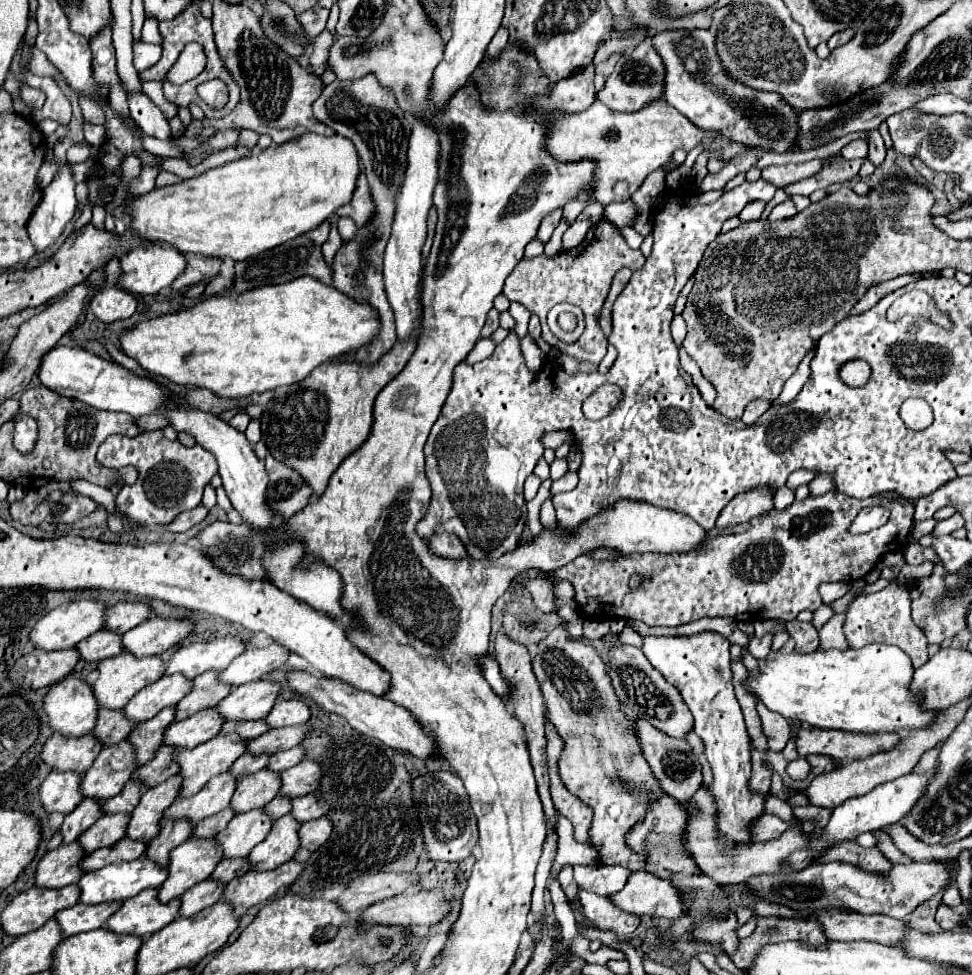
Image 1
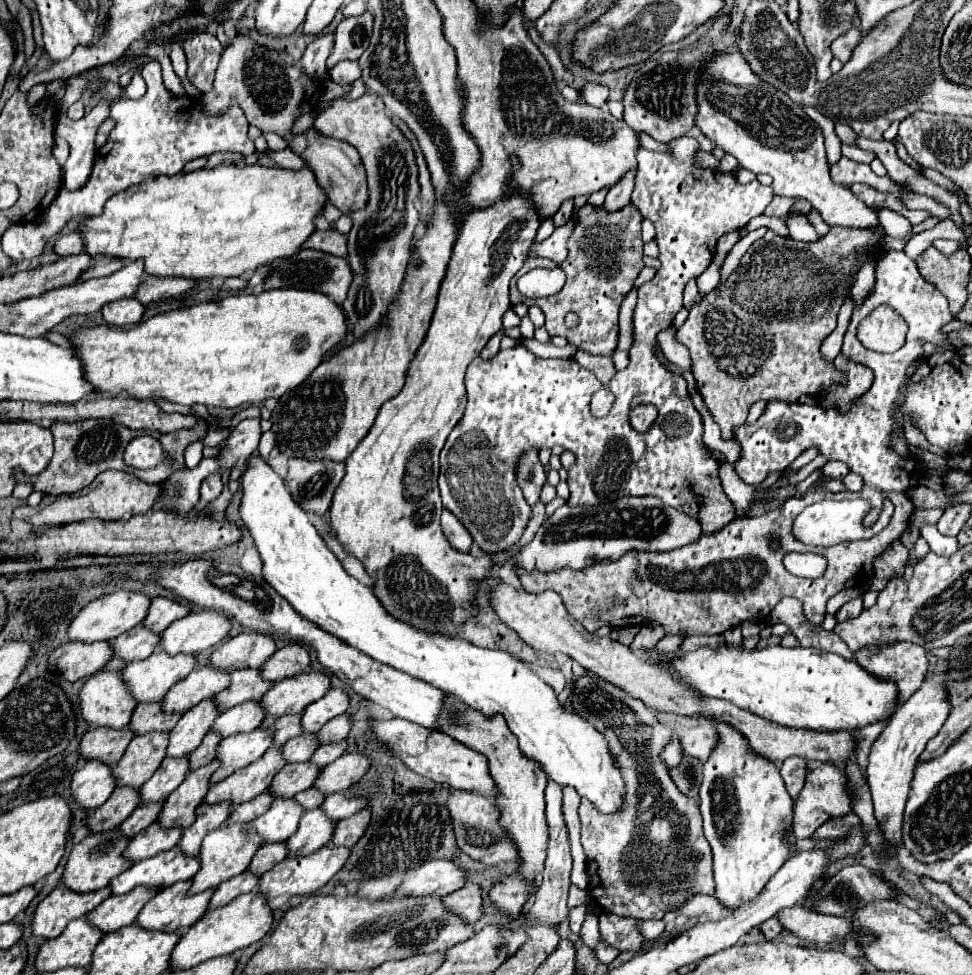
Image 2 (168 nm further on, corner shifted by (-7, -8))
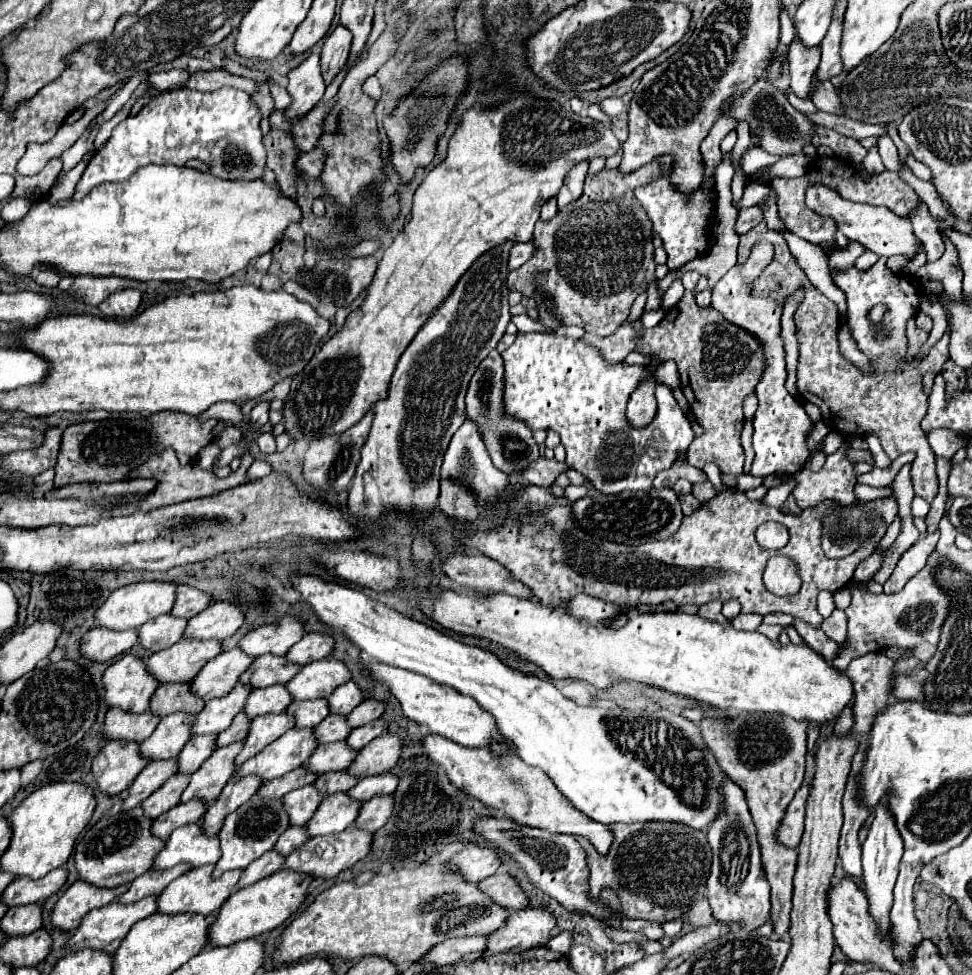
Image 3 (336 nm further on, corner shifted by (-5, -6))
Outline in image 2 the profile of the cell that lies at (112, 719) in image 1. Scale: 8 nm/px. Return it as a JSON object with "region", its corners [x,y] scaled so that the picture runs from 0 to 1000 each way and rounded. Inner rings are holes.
{"region":[[[165,719],[146,721],[138,727],[138,733],[136,733],[132,746],[134,746],[134,750],[138,750],[138,754],[150,754],[154,750],[175,750],[175,746],[179,746],[183,737],[185,737],[185,733],[167,731]]]}

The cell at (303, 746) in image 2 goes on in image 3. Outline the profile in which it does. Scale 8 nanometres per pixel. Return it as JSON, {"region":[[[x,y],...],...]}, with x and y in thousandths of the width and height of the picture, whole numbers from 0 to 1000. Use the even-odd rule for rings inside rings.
{"region":[[[337,733],[329,744],[325,744],[323,754],[327,758],[327,762],[344,762],[350,758],[356,758],[358,752],[362,750],[362,746],[356,739],[356,733]]]}

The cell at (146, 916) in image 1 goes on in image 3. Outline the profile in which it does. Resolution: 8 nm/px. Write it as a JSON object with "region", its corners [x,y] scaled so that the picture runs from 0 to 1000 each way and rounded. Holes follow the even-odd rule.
{"region":[[[210,887],[210,889],[202,889],[193,895],[189,895],[187,899],[183,899],[181,904],[177,904],[167,916],[165,916],[165,924],[163,924],[163,934],[165,936],[206,936],[206,938],[214,938],[224,934],[230,924],[239,918],[239,914],[243,912],[243,904],[247,904],[247,891],[243,895],[230,895],[228,899],[220,902],[218,899],[218,891],[220,887]]]}

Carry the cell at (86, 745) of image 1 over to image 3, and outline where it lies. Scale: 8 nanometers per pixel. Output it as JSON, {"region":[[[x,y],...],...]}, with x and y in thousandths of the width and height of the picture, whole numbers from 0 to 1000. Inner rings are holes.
{"region":[[[113,727],[109,731],[107,750],[111,758],[130,758],[130,760],[144,762],[158,752],[163,742],[165,742],[165,735],[158,735],[154,729],[132,731],[123,727]]]}

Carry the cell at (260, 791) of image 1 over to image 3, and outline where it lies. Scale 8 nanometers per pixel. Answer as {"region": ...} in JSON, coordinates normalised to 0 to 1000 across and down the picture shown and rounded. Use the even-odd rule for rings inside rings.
{"region":[[[356,760],[335,762],[335,764],[327,764],[327,768],[321,772],[317,783],[313,785],[327,795],[335,791],[350,791],[362,785],[362,781],[366,778],[366,772],[368,772],[366,768],[358,768]]]}

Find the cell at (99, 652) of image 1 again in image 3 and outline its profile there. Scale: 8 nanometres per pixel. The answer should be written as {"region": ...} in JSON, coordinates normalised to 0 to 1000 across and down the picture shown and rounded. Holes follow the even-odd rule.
{"region":[[[165,631],[152,639],[148,639],[142,645],[144,651],[144,662],[148,662],[154,668],[167,668],[179,659],[183,659],[189,653],[189,641],[193,637],[185,635],[185,633],[177,633],[173,631]]]}

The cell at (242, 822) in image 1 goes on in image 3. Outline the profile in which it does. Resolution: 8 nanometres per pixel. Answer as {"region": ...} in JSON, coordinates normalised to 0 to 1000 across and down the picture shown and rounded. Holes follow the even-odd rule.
{"region":[[[323,805],[298,811],[292,817],[292,828],[298,836],[298,846],[315,846],[321,840],[321,834],[325,834],[329,822],[331,813]]]}

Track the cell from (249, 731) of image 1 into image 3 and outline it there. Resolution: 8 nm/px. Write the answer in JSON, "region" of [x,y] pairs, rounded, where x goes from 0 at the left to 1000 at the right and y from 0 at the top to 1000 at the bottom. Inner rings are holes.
{"region":[[[323,717],[323,719],[307,719],[302,729],[305,746],[325,746],[333,735],[337,735],[337,719]]]}

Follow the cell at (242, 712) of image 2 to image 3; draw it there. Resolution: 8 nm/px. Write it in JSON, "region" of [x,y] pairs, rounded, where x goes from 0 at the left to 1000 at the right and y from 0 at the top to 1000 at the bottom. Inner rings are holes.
{"region":[[[280,703],[276,707],[261,707],[253,719],[251,729],[257,735],[274,733],[274,731],[292,731],[292,727],[300,721],[300,713],[294,703]]]}

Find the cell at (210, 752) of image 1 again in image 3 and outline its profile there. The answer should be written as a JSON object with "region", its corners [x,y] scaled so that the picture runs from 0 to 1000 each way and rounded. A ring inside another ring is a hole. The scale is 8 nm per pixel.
{"region":[[[274,731],[274,733],[261,735],[261,739],[257,742],[257,752],[253,756],[253,764],[247,770],[247,774],[243,776],[243,787],[251,785],[257,776],[265,774],[274,764],[278,764],[280,760],[290,756],[300,746],[302,746],[302,735],[296,731],[286,731],[286,733]]]}

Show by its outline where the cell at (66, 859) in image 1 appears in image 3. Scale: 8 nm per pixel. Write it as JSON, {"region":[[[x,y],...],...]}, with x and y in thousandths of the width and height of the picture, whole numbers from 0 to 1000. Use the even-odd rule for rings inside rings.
{"region":[[[144,828],[103,840],[78,867],[76,881],[82,899],[99,910],[121,910],[136,906],[140,899],[150,895],[156,889],[156,879],[169,871],[169,863],[156,858],[156,842],[158,840],[148,836]]]}

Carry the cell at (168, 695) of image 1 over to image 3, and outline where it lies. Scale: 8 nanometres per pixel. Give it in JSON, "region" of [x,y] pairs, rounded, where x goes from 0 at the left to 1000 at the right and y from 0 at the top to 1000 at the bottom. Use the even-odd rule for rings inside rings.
{"region":[[[247,664],[226,670],[198,696],[198,709],[210,719],[235,713],[245,701],[247,692],[255,686],[255,682],[259,682],[259,676],[261,674],[255,674]]]}

